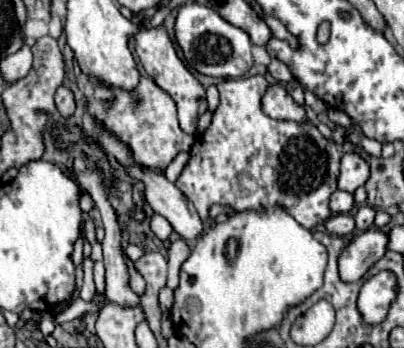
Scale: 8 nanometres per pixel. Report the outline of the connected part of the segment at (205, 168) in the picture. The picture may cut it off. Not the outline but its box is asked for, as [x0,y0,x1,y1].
[176,76,342,228]

